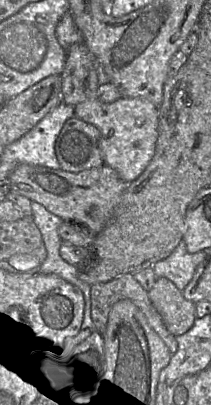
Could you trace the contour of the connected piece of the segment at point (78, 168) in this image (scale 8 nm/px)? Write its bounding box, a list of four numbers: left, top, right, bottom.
[55,116,103,172]

